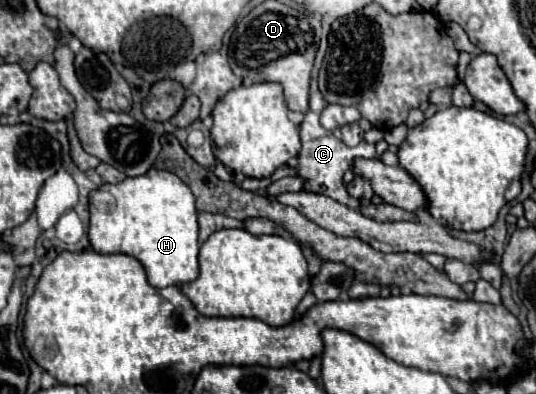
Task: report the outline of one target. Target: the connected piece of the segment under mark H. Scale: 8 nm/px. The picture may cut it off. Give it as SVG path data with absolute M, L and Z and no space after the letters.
M150 169L144 175L138 177L126 177L122 183L104 183L98 189L105 191L115 199L115 209L111 211L101 211L90 203L89 195L89 227L87 230L88 239L92 249L96 253L126 253L136 257L148 275L148 281L152 287L170 287L170 285L180 285L194 281L200 275L200 265L198 265L198 211L196 211L196 199L190 191L190 187L170 171L158 171Z

